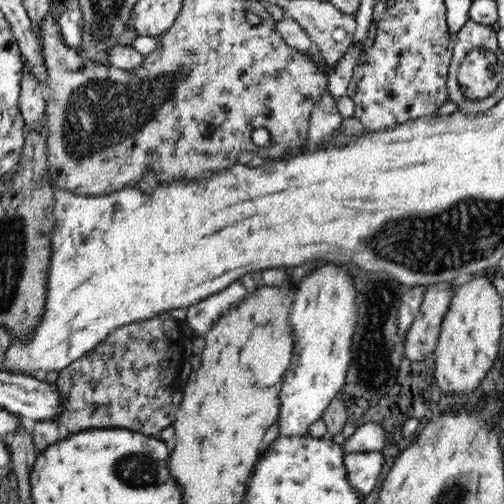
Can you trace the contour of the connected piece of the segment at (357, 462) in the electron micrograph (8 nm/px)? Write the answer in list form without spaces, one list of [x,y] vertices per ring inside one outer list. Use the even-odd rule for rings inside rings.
[[[382,451],[348,453],[344,460],[348,477],[358,492],[367,496],[380,484],[378,480],[385,463]]]

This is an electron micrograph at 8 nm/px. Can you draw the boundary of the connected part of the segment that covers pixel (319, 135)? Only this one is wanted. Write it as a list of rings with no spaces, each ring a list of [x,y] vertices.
[[[326,89],[320,95],[310,116],[308,135],[305,144],[308,150],[316,150],[333,130],[340,129],[344,118],[336,105],[336,98]]]

